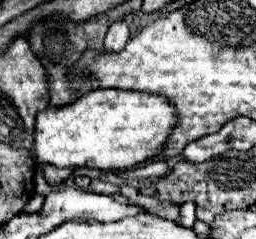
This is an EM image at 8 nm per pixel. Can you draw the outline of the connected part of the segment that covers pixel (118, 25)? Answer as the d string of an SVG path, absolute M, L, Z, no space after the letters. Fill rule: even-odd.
M115 20L109 26L109 32L105 36L105 50L117 52L119 48L123 48L123 44L129 40L129 26L125 20Z

